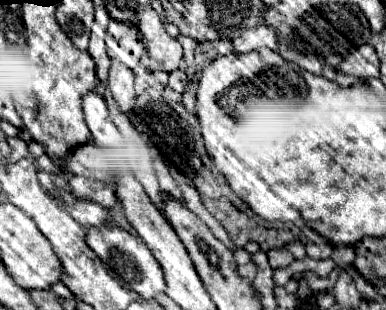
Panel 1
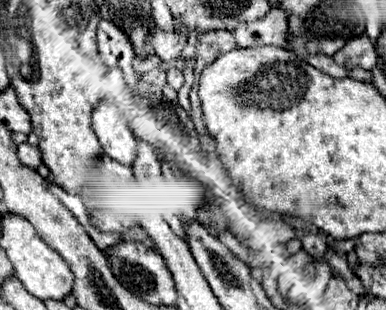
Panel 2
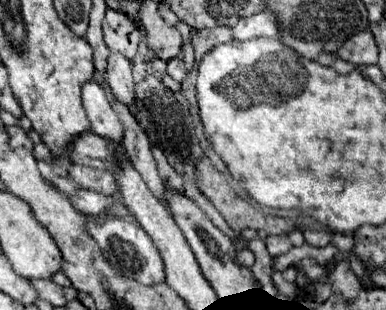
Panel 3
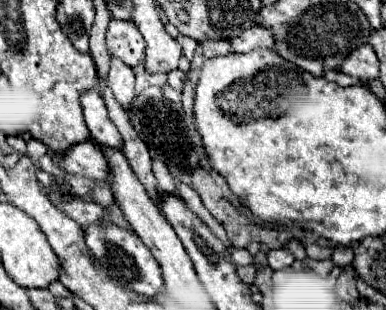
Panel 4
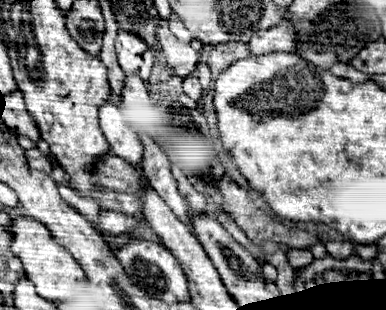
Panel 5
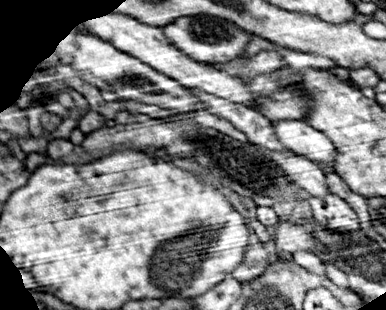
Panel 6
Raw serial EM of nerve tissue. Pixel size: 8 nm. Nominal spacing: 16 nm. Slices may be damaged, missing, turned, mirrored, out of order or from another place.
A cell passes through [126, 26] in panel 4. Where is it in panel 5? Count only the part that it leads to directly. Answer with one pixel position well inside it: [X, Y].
[134, 56]

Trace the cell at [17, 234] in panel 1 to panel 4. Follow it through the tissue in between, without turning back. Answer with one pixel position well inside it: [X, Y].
[27, 257]

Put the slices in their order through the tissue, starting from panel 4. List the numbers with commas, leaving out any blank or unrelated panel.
4, 1, 3, 5, 6, 2

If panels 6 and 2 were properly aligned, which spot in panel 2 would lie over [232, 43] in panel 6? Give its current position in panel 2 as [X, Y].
[122, 254]

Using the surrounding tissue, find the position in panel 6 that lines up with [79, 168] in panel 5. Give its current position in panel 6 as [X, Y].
[325, 90]

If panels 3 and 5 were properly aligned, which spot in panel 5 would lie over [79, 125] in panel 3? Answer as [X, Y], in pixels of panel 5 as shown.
[97, 146]

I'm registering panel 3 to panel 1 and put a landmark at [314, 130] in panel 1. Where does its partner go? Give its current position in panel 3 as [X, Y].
[312, 117]

